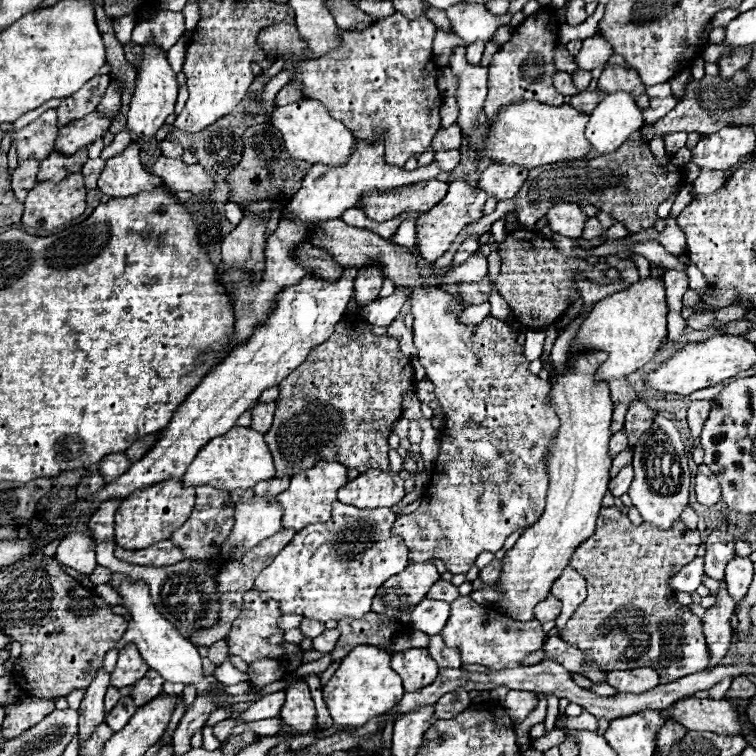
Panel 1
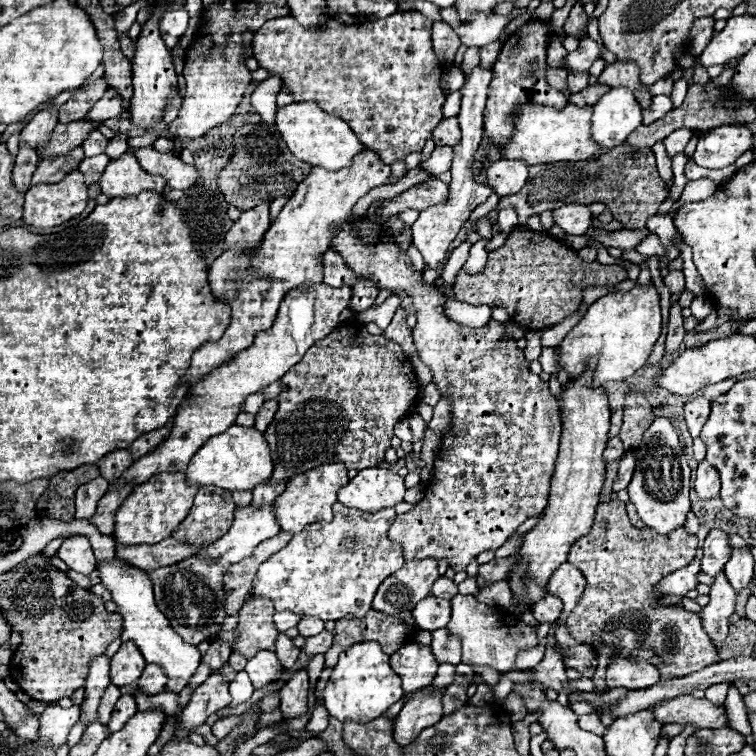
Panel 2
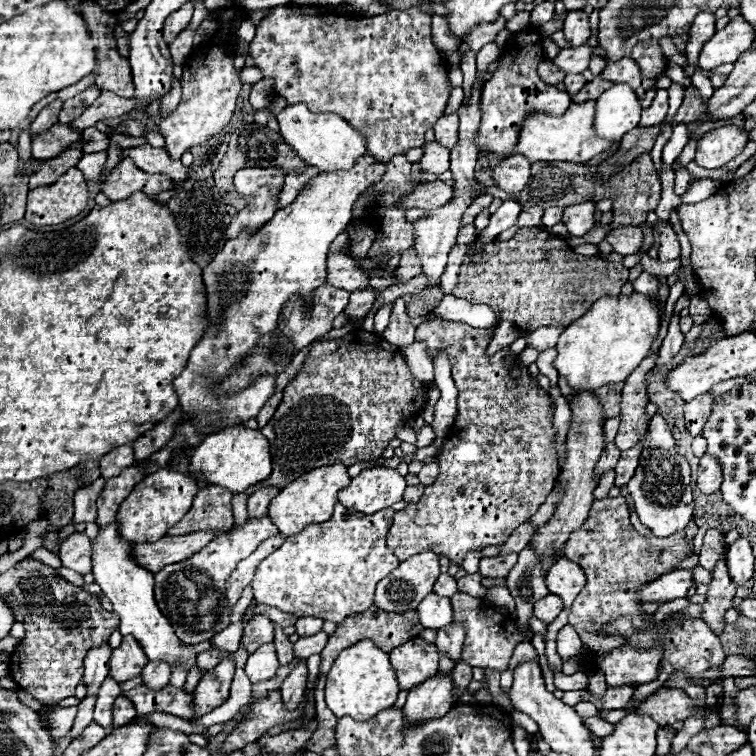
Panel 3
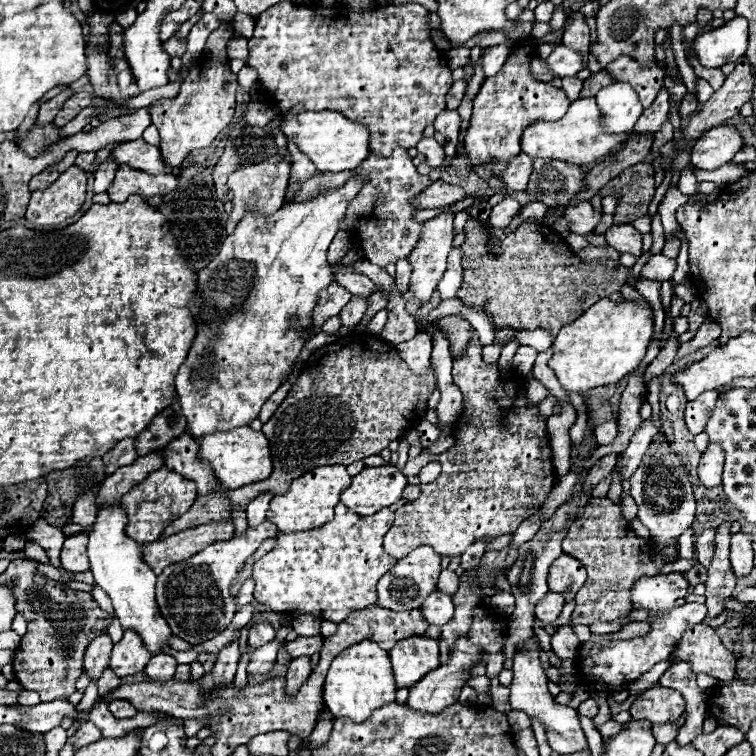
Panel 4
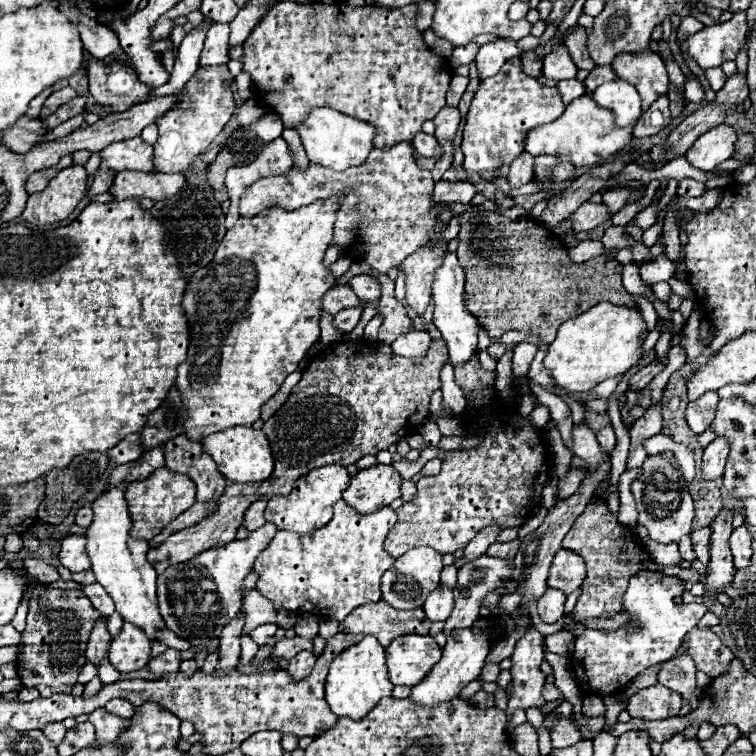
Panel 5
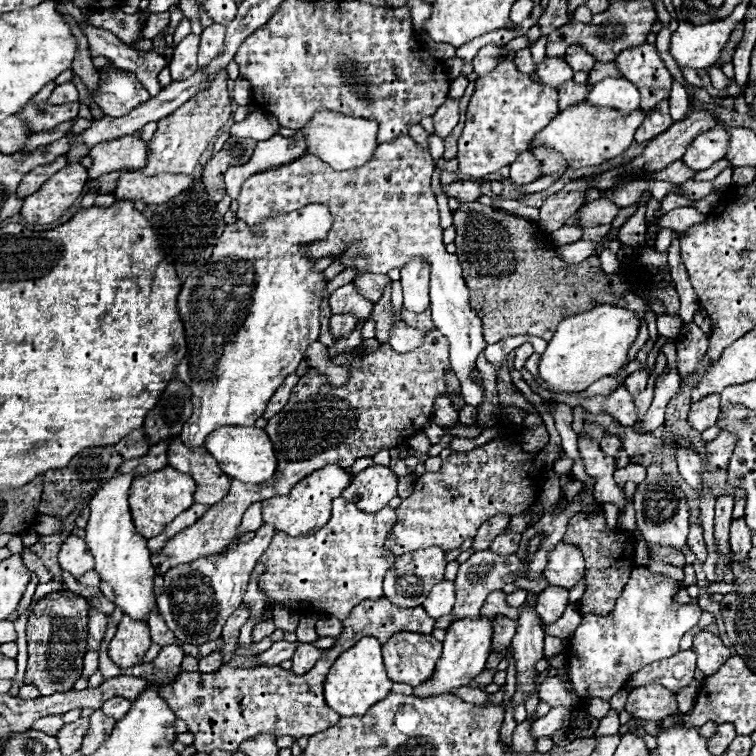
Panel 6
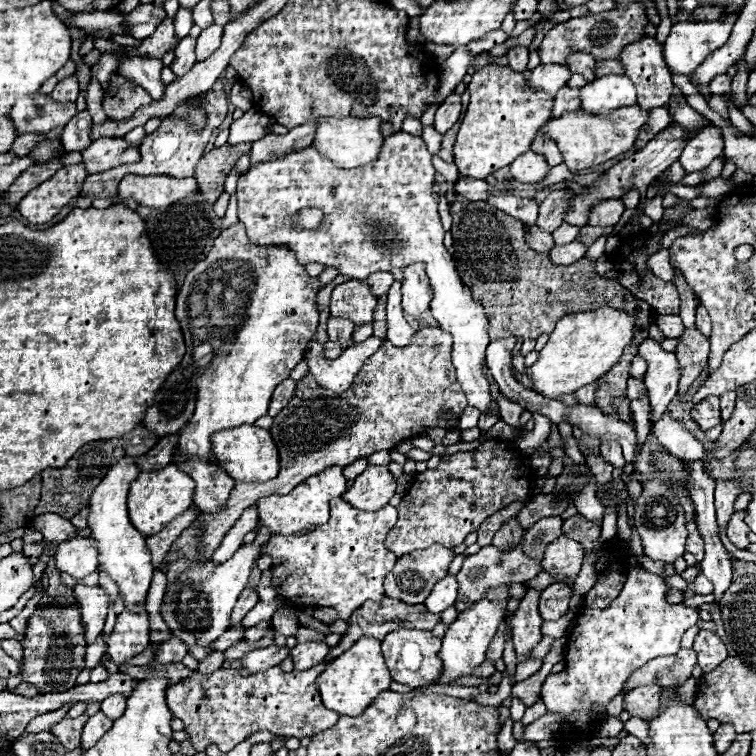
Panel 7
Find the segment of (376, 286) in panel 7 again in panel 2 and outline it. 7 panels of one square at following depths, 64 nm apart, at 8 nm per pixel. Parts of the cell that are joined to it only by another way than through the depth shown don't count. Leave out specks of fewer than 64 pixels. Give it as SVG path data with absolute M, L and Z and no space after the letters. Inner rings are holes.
M362 150L358 156L354 156L352 164L342 170L314 166L312 172L298 184L298 190L290 196L286 206L280 210L276 222L264 234L256 254L236 254L230 250L216 258L216 262L210 266L208 280L214 296L226 300L232 306L232 324L224 332L222 340L208 342L192 354L192 364L184 376L184 380L190 382L190 388L206 374L210 374L212 368L222 366L230 360L230 356L248 348L256 332L268 330L276 318L278 304L288 290L300 284L322 282L322 268L326 284L334 288L344 284L354 286L358 276L342 262L340 254L328 250L330 240L334 238L334 226L348 222L348 212L358 198L368 194L372 188L392 184L390 176L392 168L384 164L372 150ZM258 392L258 394L252 394L252 396L248 396L248 398L246 398L246 404L244 404L242 412L248 412L248 414L256 414L256 412L262 408L262 404L264 404L262 392Z

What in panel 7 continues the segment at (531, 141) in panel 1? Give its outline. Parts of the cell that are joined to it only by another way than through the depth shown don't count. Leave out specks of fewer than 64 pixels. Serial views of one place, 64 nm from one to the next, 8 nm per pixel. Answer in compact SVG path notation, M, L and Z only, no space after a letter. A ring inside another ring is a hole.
M630 106L630 108L618 108L612 110L608 114L590 114L580 110L574 112L566 112L558 118L552 118L546 126L544 126L544 134L556 142L558 150L564 156L564 164L576 172L576 170L584 170L596 164L602 164L618 154L624 154L632 148L632 144L636 142L638 130L644 126L648 118L646 110L640 110L640 106Z

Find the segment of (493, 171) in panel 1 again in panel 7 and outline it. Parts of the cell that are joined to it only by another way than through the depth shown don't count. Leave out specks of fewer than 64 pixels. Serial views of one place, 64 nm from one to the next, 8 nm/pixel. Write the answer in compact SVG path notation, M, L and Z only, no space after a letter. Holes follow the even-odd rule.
M532 150L520 154L512 164L510 164L510 172L514 176L514 180L522 182L522 184L536 184L542 182L544 176L548 174L548 166L546 160L540 154L534 154Z

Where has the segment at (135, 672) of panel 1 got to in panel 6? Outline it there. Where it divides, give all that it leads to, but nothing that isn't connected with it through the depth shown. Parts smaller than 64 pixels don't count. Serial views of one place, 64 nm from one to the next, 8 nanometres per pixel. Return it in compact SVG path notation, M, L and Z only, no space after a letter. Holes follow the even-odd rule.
M122 616L116 636L108 644L108 656L118 668L138 666L150 648L150 630L146 622L134 622L132 618Z

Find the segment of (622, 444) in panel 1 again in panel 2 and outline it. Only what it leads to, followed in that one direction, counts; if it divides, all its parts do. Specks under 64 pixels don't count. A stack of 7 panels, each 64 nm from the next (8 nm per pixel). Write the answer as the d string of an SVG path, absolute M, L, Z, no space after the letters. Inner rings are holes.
M616 436L616 438L610 438L610 440L608 440L608 446L606 446L606 450L604 450L604 460L610 464L610 462L618 460L624 452L626 452L626 450L624 450L624 446L622 446L622 440L620 440L618 436Z

